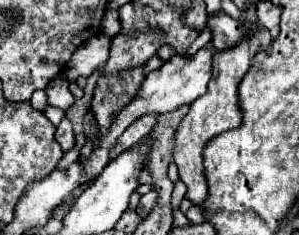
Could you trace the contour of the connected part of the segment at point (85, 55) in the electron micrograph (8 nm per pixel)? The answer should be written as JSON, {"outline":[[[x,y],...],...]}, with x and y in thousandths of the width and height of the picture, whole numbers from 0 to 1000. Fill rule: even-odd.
{"outline":[[[341,145],[288,170],[234,247],[234,272],[221,281],[221,323],[227,332],[301,323],[321,289],[348,281],[348,264],[361,255],[361,213],[368,213],[368,153]]]}

